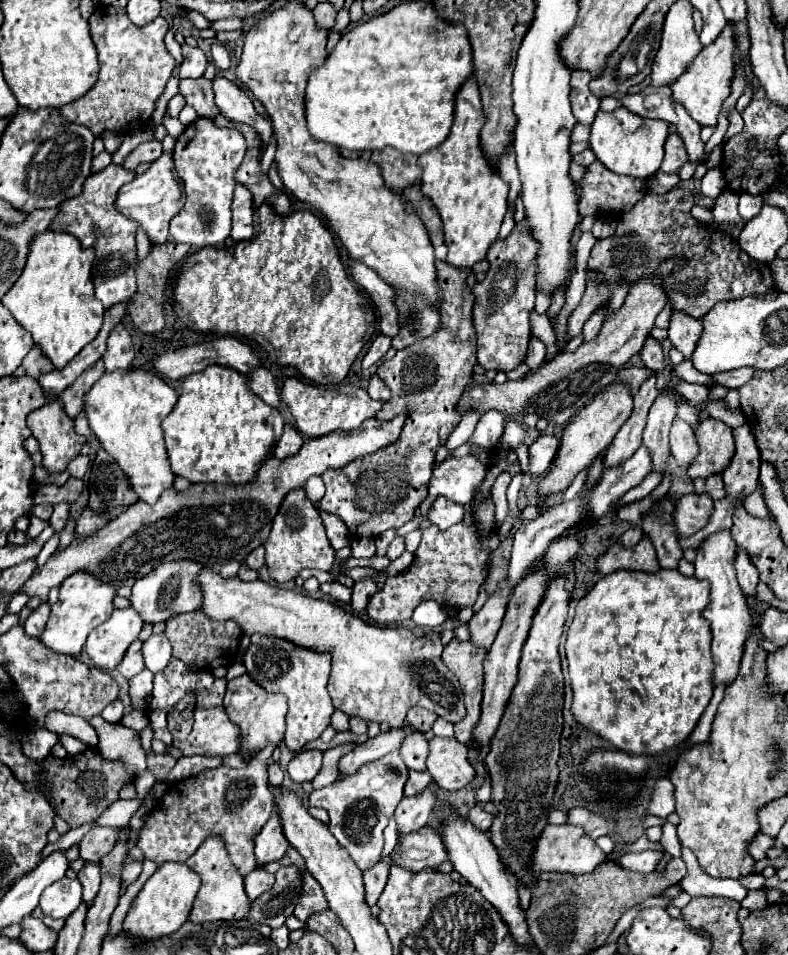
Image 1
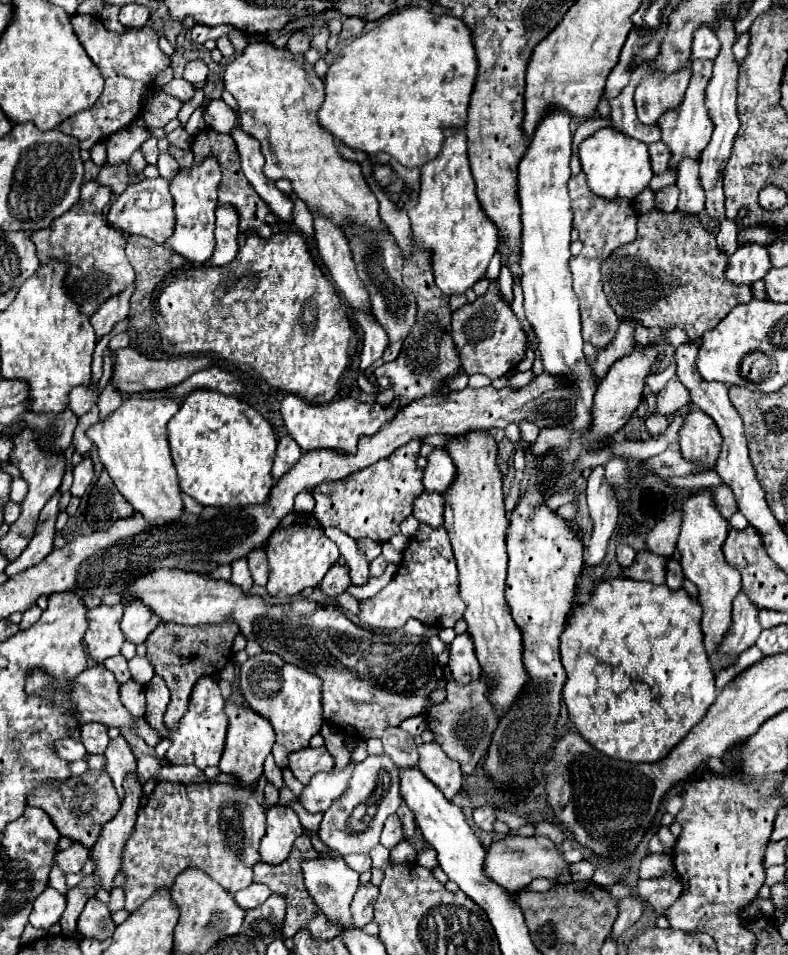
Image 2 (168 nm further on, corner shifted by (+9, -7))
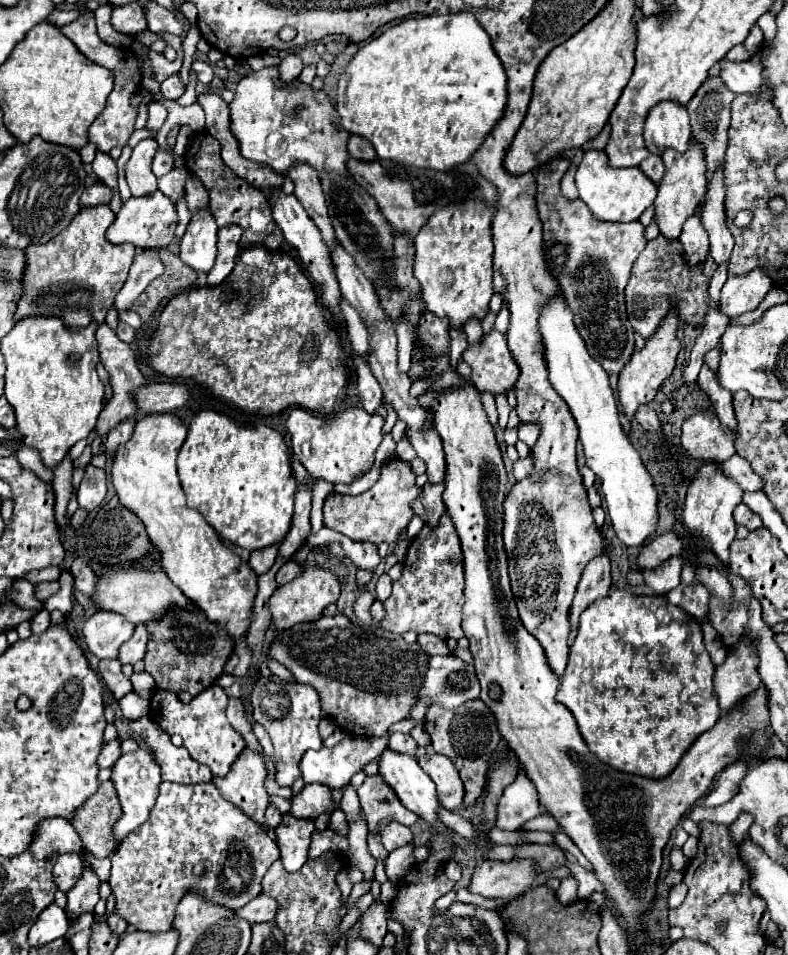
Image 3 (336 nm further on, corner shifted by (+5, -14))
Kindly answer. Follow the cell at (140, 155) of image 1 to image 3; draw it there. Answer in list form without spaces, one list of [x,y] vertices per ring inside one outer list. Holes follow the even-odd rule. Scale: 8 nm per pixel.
[[[92,184],[84,190],[84,194],[80,196],[80,206],[82,208],[92,208],[98,204],[108,204],[112,198],[112,190],[106,184]]]

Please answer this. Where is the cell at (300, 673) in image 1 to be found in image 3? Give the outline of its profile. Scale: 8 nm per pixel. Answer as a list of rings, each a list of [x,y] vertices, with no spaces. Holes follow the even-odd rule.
[[[278,676],[258,678],[252,690],[252,710],[254,720],[270,734],[274,744],[274,764],[276,764],[276,782],[280,786],[292,786],[292,782],[300,776],[300,758],[310,748],[322,748],[322,738],[318,734],[318,722],[322,716],[320,696],[312,686],[306,684],[288,684]]]

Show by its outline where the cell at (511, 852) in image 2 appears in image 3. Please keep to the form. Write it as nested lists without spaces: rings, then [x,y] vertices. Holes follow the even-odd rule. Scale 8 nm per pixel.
[[[484,860],[474,868],[468,890],[484,898],[514,898],[528,890],[536,876],[532,860]]]

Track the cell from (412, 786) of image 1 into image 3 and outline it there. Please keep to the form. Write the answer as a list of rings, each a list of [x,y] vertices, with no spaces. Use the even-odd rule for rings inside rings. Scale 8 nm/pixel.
[[[406,844],[402,848],[396,848],[394,852],[388,854],[388,860],[386,860],[386,876],[390,882],[398,882],[404,878],[404,874],[408,874],[408,870],[412,868],[412,864],[416,862],[414,856],[412,856],[412,848],[414,844]]]

